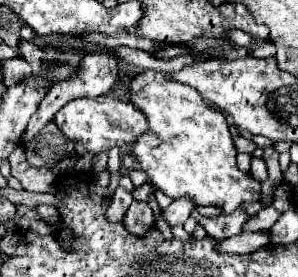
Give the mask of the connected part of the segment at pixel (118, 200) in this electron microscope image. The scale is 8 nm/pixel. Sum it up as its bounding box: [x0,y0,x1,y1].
[107,186,133,222]

